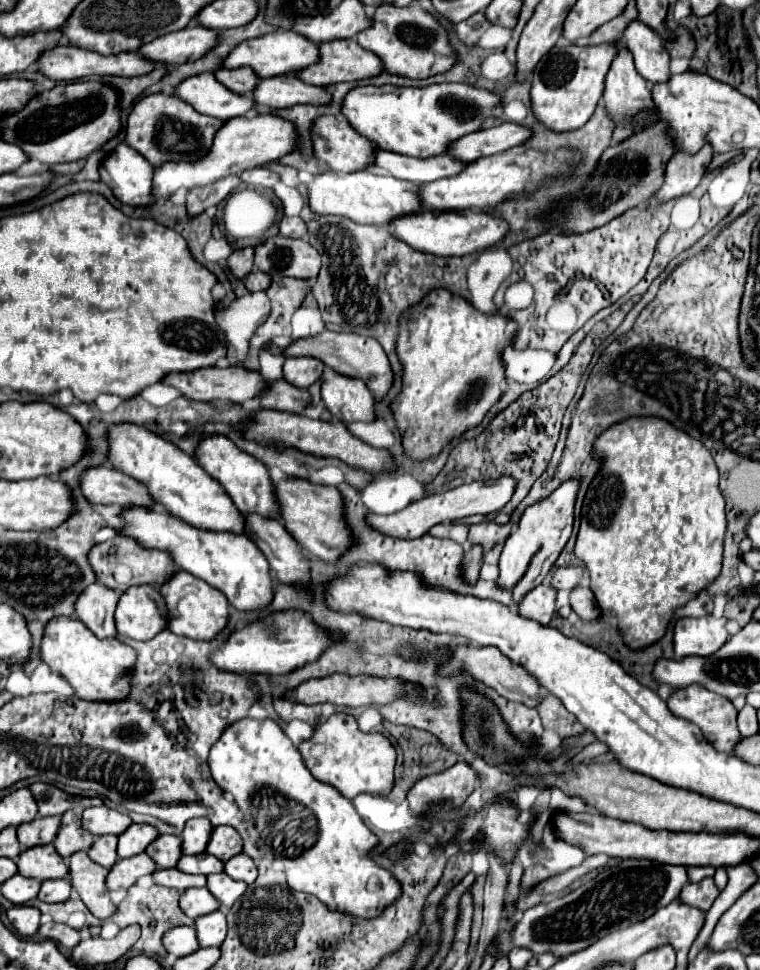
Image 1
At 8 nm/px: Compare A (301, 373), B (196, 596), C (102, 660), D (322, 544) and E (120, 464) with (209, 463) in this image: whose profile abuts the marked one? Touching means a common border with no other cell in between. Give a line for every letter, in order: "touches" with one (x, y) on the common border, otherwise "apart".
A: apart
B: apart
C: apart
D: touches (275, 500)
E: touches (220, 485)

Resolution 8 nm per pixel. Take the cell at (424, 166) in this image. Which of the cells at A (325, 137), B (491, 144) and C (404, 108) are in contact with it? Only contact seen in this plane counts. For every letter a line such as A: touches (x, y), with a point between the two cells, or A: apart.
A: touches (371, 157)
B: touches (453, 157)
C: touches (408, 155)

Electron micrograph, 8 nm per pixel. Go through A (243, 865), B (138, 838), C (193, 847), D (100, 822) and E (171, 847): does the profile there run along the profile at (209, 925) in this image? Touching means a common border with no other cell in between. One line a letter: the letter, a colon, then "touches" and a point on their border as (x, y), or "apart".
A: apart
B: apart
C: apart
D: apart
E: apart

